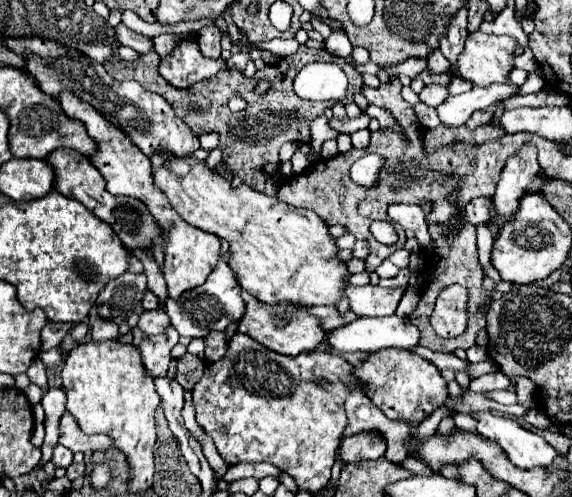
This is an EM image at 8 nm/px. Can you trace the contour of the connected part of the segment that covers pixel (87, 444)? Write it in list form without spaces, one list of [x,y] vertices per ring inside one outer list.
[[[68,412],[62,414],[58,430],[60,430],[58,444],[66,446],[74,454],[76,452],[96,452],[96,450],[108,450],[108,448],[112,448],[110,438],[104,438],[104,434],[92,434],[92,436],[84,434],[76,426],[76,422],[72,422],[72,416]]]

